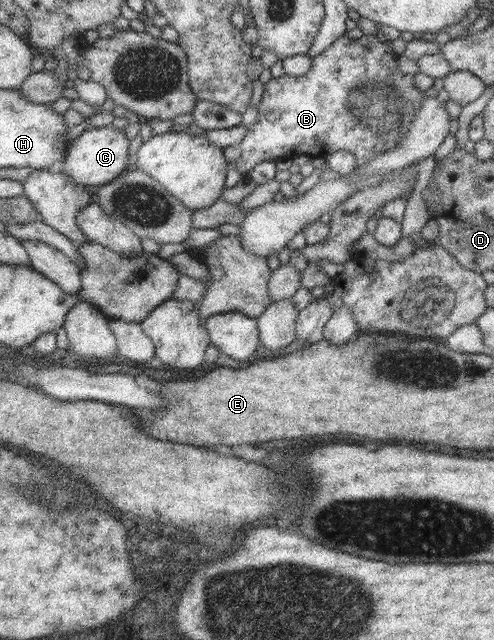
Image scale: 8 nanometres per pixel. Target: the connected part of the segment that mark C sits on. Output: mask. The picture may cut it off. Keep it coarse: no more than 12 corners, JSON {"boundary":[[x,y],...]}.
{"boundary":[[112,125],[66,145],[62,172],[84,186],[125,173],[130,139]]}

